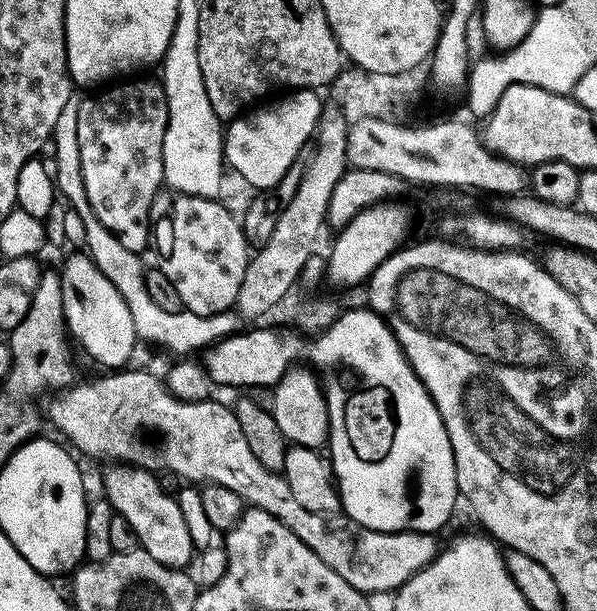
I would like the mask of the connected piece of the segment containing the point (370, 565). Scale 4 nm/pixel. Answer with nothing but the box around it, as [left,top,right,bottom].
[47,369,439,593]

